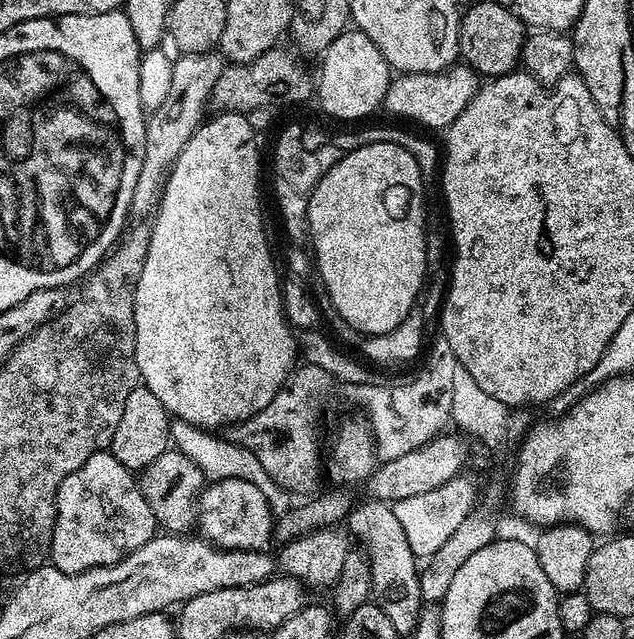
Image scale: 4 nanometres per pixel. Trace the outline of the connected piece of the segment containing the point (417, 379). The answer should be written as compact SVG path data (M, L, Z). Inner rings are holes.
M437 337L437 342L427 347L428 363L424 371L412 377L410 384L362 384L348 386L348 398L356 406L365 410L366 421L371 427L377 455L387 460L406 456L406 452L417 450L431 442L437 434L449 425L451 404L453 403L453 385L459 360L454 356L454 348L450 348L450 340Z

